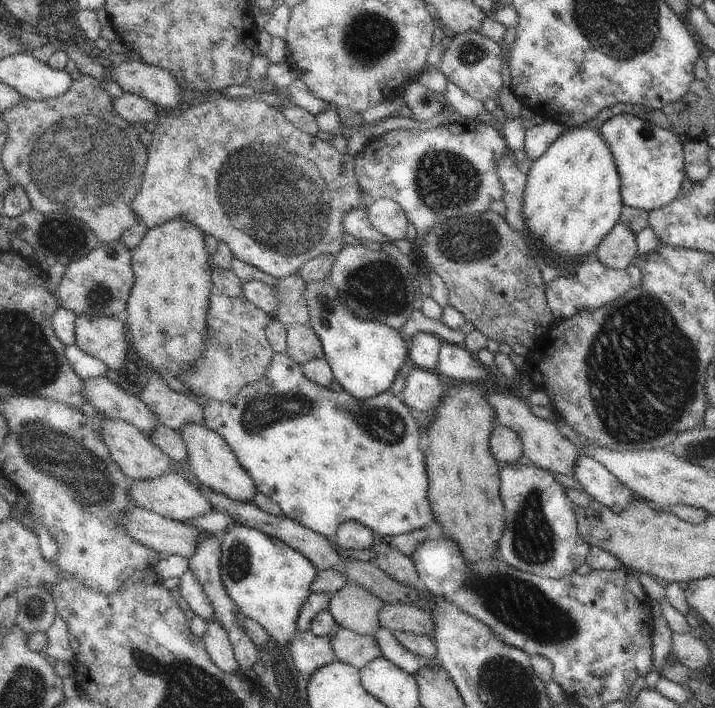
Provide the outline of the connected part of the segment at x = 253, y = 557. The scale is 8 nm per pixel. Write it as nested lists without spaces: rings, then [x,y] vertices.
[[[233,525],[221,537],[220,574],[228,596],[241,614],[256,620],[278,644],[288,644],[297,633],[298,612],[318,570],[296,549],[261,530]]]

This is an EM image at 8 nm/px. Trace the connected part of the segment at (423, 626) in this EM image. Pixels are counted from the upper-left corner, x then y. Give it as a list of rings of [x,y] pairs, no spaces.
[[[385,603],[378,612],[380,626],[396,632],[411,632],[430,636],[434,630],[434,620],[430,612],[410,603]]]

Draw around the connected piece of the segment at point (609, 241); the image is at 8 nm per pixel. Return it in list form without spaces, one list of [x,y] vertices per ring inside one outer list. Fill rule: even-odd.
[[[618,221],[610,234],[600,242],[595,251],[600,264],[612,268],[612,270],[624,270],[637,258],[638,246],[636,235],[626,224]]]

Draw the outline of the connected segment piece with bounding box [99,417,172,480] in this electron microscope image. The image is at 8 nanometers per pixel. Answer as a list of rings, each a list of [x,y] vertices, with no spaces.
[[[105,417],[102,428],[99,430],[102,434],[102,440],[110,452],[110,460],[118,465],[118,468],[126,476],[131,476],[133,479],[152,480],[172,472],[172,459],[166,456],[156,444],[150,442],[148,435],[140,432],[135,426],[124,421],[118,421]]]

